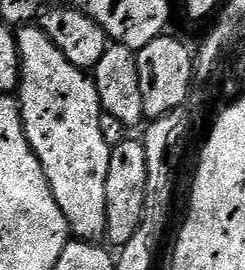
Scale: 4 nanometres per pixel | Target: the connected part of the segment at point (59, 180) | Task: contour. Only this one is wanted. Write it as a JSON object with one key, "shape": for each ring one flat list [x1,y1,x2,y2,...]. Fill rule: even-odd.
{"shape":[[25,25,16,32,17,51,21,54,19,102,21,119,25,122,27,141,43,165,53,200,59,205,70,232,81,241,101,241,107,227,107,165,111,148,103,141,101,102,92,78,82,68,71,65,63,53,47,37,40,26]]}

